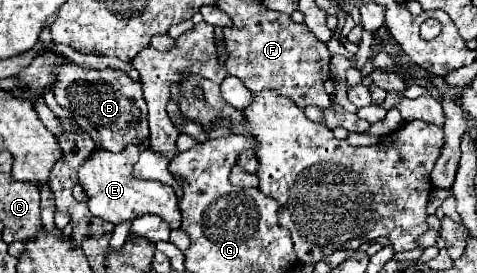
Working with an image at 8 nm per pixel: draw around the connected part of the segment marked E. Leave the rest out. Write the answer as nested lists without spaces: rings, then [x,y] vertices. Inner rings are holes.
[[[130,143],[120,153],[108,153],[108,151],[102,151],[100,147],[94,147],[94,149],[96,149],[96,155],[90,157],[88,163],[84,163],[78,169],[78,181],[84,187],[84,191],[90,195],[88,207],[96,217],[118,225],[122,221],[130,221],[140,215],[152,213],[152,215],[160,215],[162,219],[166,219],[172,229],[180,229],[182,217],[176,205],[174,189],[164,183],[134,179],[134,163],[138,161],[138,155],[140,155],[138,145]]]

